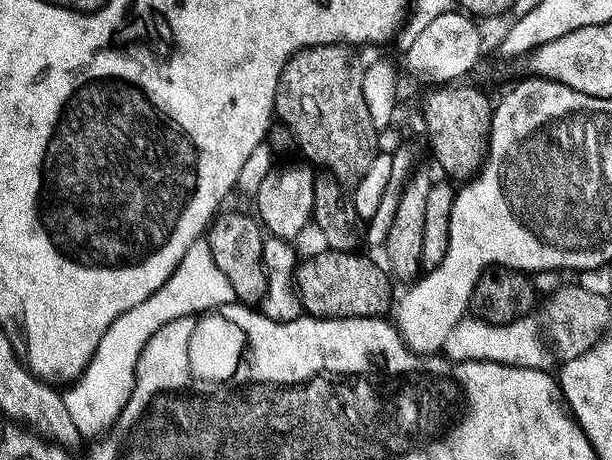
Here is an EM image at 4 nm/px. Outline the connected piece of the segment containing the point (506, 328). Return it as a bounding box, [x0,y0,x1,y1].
[443,317,550,368]

